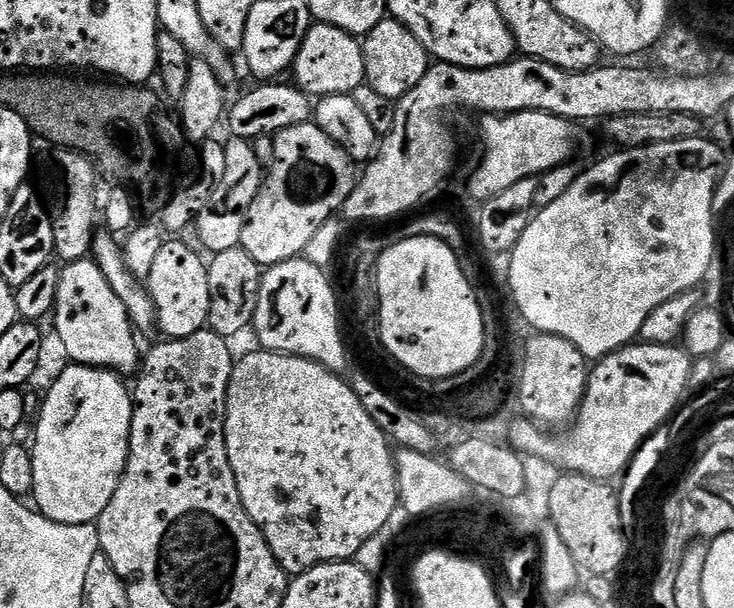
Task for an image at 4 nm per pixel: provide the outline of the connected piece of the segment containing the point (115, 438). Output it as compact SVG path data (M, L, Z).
M69 363L43 397L30 444L34 462L31 499L46 518L63 524L95 524L114 498L128 461L132 421L132 392L124 380L107 368Z

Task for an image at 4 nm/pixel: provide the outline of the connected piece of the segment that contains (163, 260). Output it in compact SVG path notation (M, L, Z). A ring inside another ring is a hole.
M177 238L169 239L158 250L154 267L146 281L149 295L156 307L156 323L165 337L177 340L201 331L207 325L210 310L210 282L205 257L194 254Z

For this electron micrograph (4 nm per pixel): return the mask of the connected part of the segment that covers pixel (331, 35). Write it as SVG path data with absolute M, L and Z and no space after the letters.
M313 23L296 55L294 84L312 98L343 96L365 83L364 50L361 41L340 28Z

